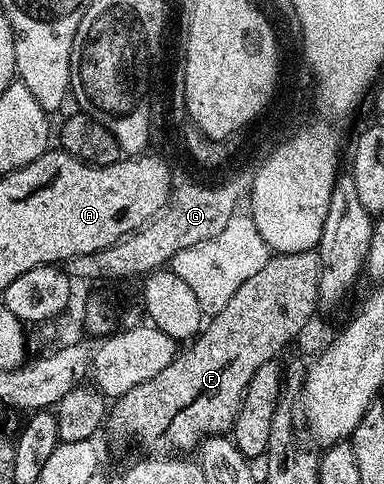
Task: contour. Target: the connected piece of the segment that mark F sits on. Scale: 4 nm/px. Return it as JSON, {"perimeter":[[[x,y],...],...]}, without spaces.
{"perimeter":[[[318,252],[272,255],[257,275],[245,279],[245,283],[237,287],[233,299],[204,324],[199,336],[165,367],[165,371],[114,398],[105,421],[106,428],[111,428],[119,441],[136,441],[147,455],[183,455],[188,452],[186,449],[194,450],[207,437],[226,434],[237,419],[237,411],[241,411],[249,379],[253,379],[257,367],[275,361],[278,353],[310,323],[315,308],[320,308],[320,279]]]}

